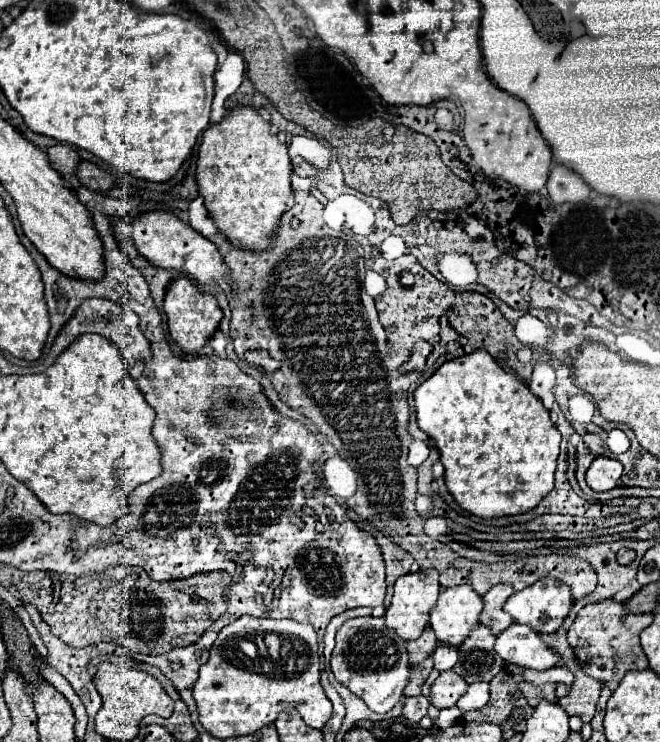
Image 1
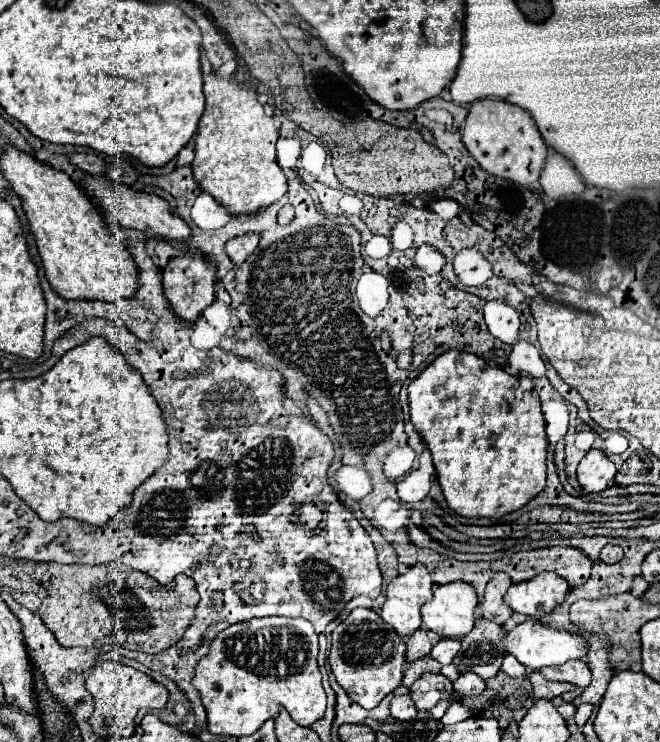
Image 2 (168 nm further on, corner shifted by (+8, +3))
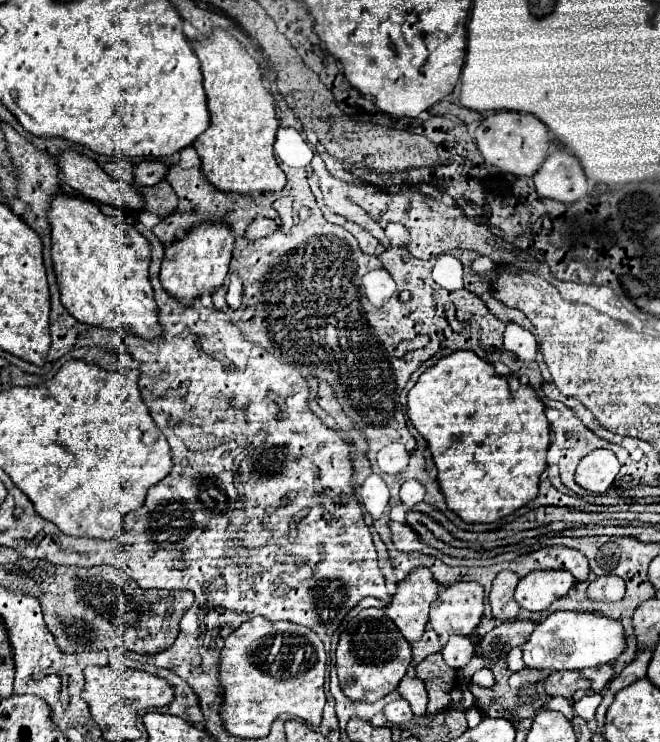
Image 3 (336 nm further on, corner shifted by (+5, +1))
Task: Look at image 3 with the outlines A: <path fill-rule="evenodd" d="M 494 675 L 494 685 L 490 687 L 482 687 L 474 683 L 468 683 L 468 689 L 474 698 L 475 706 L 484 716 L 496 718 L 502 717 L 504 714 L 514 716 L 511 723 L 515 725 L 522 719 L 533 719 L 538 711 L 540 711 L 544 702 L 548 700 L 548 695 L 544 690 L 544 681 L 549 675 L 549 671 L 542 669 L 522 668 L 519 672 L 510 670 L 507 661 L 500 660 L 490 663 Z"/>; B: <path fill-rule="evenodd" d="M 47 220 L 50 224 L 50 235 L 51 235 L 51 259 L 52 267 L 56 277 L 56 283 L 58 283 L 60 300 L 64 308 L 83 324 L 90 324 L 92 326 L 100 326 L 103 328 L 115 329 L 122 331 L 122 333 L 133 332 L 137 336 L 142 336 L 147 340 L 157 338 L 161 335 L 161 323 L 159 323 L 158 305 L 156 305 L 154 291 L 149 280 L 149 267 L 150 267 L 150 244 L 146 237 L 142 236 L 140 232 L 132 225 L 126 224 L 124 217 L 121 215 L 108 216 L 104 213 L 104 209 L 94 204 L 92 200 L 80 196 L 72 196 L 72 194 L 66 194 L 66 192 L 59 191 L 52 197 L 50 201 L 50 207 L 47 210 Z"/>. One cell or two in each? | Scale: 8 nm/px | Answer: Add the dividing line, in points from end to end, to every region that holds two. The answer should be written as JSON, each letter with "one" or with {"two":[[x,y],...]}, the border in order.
{"A":"one","B":"one"}

